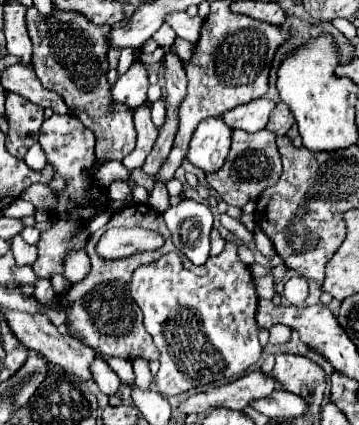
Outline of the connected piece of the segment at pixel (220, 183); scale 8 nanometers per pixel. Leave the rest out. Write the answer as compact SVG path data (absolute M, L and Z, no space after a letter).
M237 129L233 131L231 153L225 161L225 167L213 177L207 177L207 181L227 205L235 205L241 209L247 201L255 201L255 197L259 197L263 189L275 185L275 181L279 179L279 173L281 173L281 157L277 153L275 135L267 129L257 133L247 133Z

